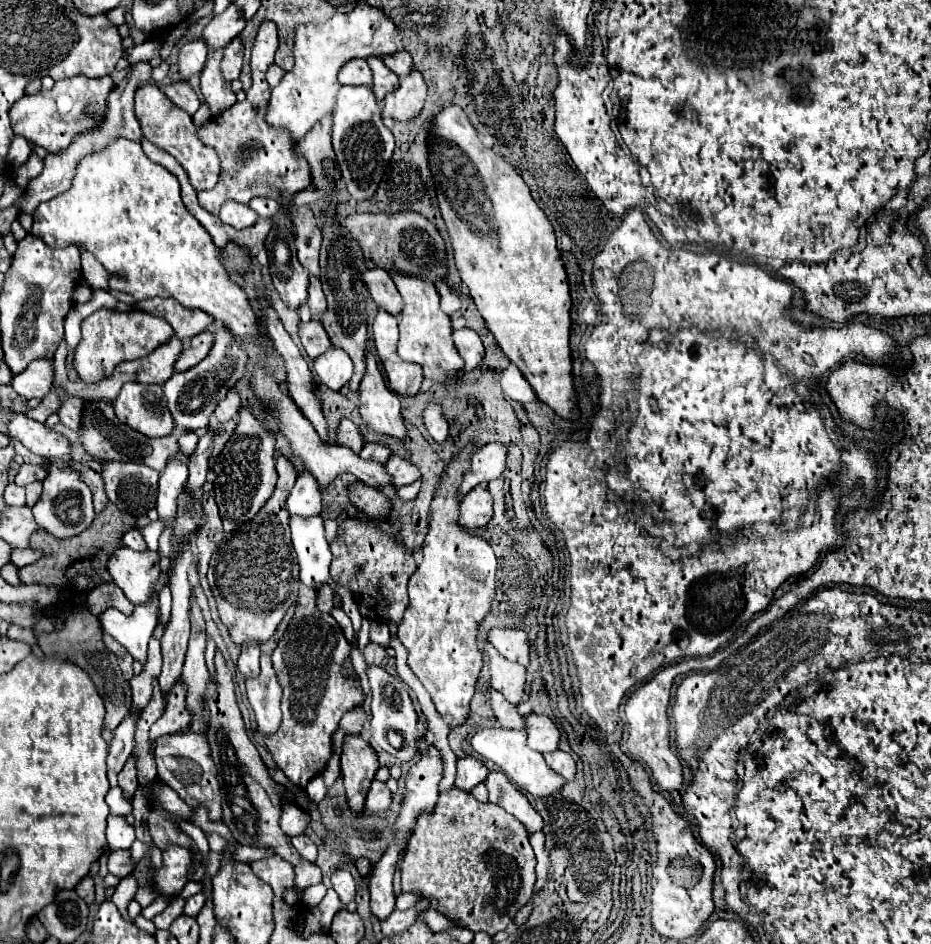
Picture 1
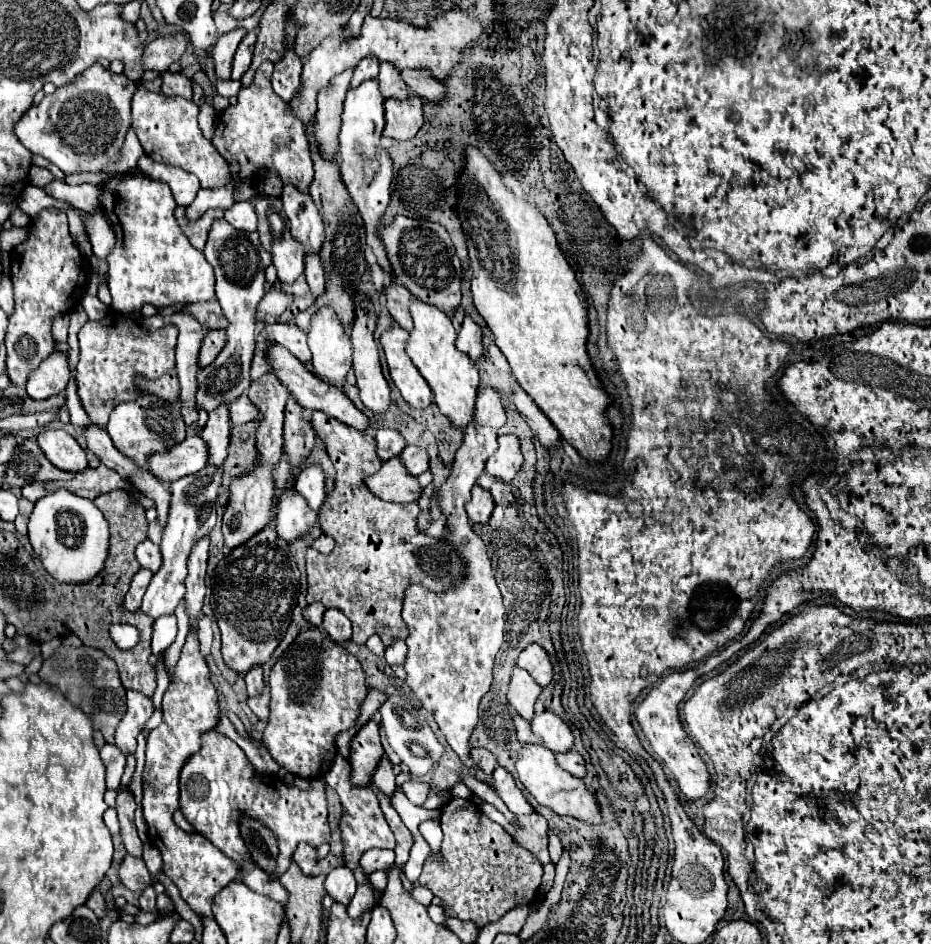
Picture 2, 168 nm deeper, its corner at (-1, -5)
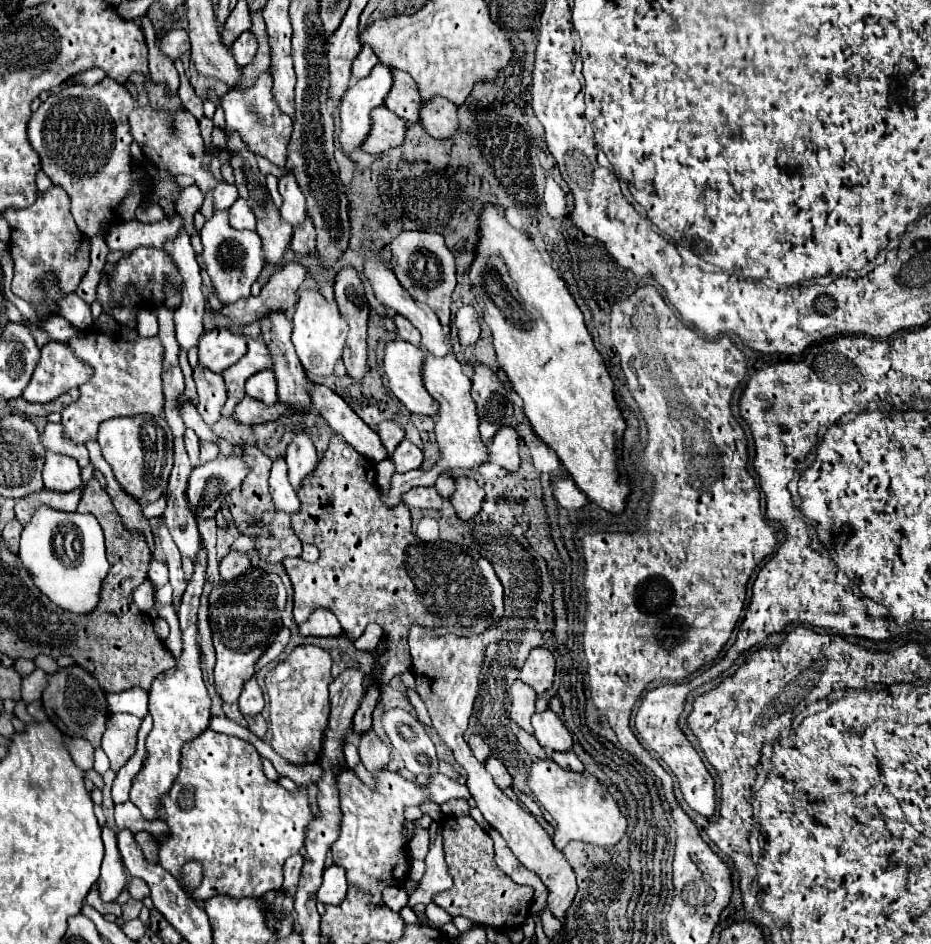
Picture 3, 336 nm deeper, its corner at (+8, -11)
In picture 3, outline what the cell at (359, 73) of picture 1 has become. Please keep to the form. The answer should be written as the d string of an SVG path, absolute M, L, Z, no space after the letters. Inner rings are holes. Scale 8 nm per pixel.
M365 45L365 47L361 49L361 53L355 57L351 73L353 73L353 77L355 77L355 79L361 79L361 77L369 75L369 73L371 73L371 69L373 69L377 63L379 63L377 55L375 55L375 53Z

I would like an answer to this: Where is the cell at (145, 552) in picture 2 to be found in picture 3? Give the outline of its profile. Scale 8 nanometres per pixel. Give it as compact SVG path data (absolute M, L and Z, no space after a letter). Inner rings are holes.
M151 559L147 579L149 579L155 587L165 585L165 581L167 581L167 569L165 569L165 563L161 563L161 561L157 561L157 559Z

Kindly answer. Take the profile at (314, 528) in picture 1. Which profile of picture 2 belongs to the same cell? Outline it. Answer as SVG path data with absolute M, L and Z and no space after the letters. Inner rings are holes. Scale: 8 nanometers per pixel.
M286 489L274 503L274 517L276 517L276 535L284 537L286 541L296 541L306 537L318 515L306 503L306 499L294 489Z

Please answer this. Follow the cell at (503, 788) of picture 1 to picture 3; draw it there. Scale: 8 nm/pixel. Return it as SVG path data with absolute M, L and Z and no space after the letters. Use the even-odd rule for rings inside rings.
M489 757L489 759L485 761L485 769L491 773L491 777L493 777L493 781L495 781L495 785L497 785L499 789L511 787L511 775L507 773L505 765L503 765L499 759Z

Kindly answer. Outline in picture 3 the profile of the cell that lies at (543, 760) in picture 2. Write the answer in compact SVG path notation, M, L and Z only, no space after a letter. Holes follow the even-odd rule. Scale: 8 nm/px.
M539 759L527 771L527 787L533 799L537 799L537 803L547 809L557 823L553 835L553 843L557 849L563 849L573 839L601 847L615 845L627 829L627 821L621 815L615 799L591 775L571 773L551 759Z

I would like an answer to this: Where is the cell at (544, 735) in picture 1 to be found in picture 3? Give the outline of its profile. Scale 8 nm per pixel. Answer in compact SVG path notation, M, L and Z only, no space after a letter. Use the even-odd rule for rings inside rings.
M553 711L535 713L531 717L533 723L533 735L547 751L569 751L573 745L573 739L565 725L559 721L559 717Z

